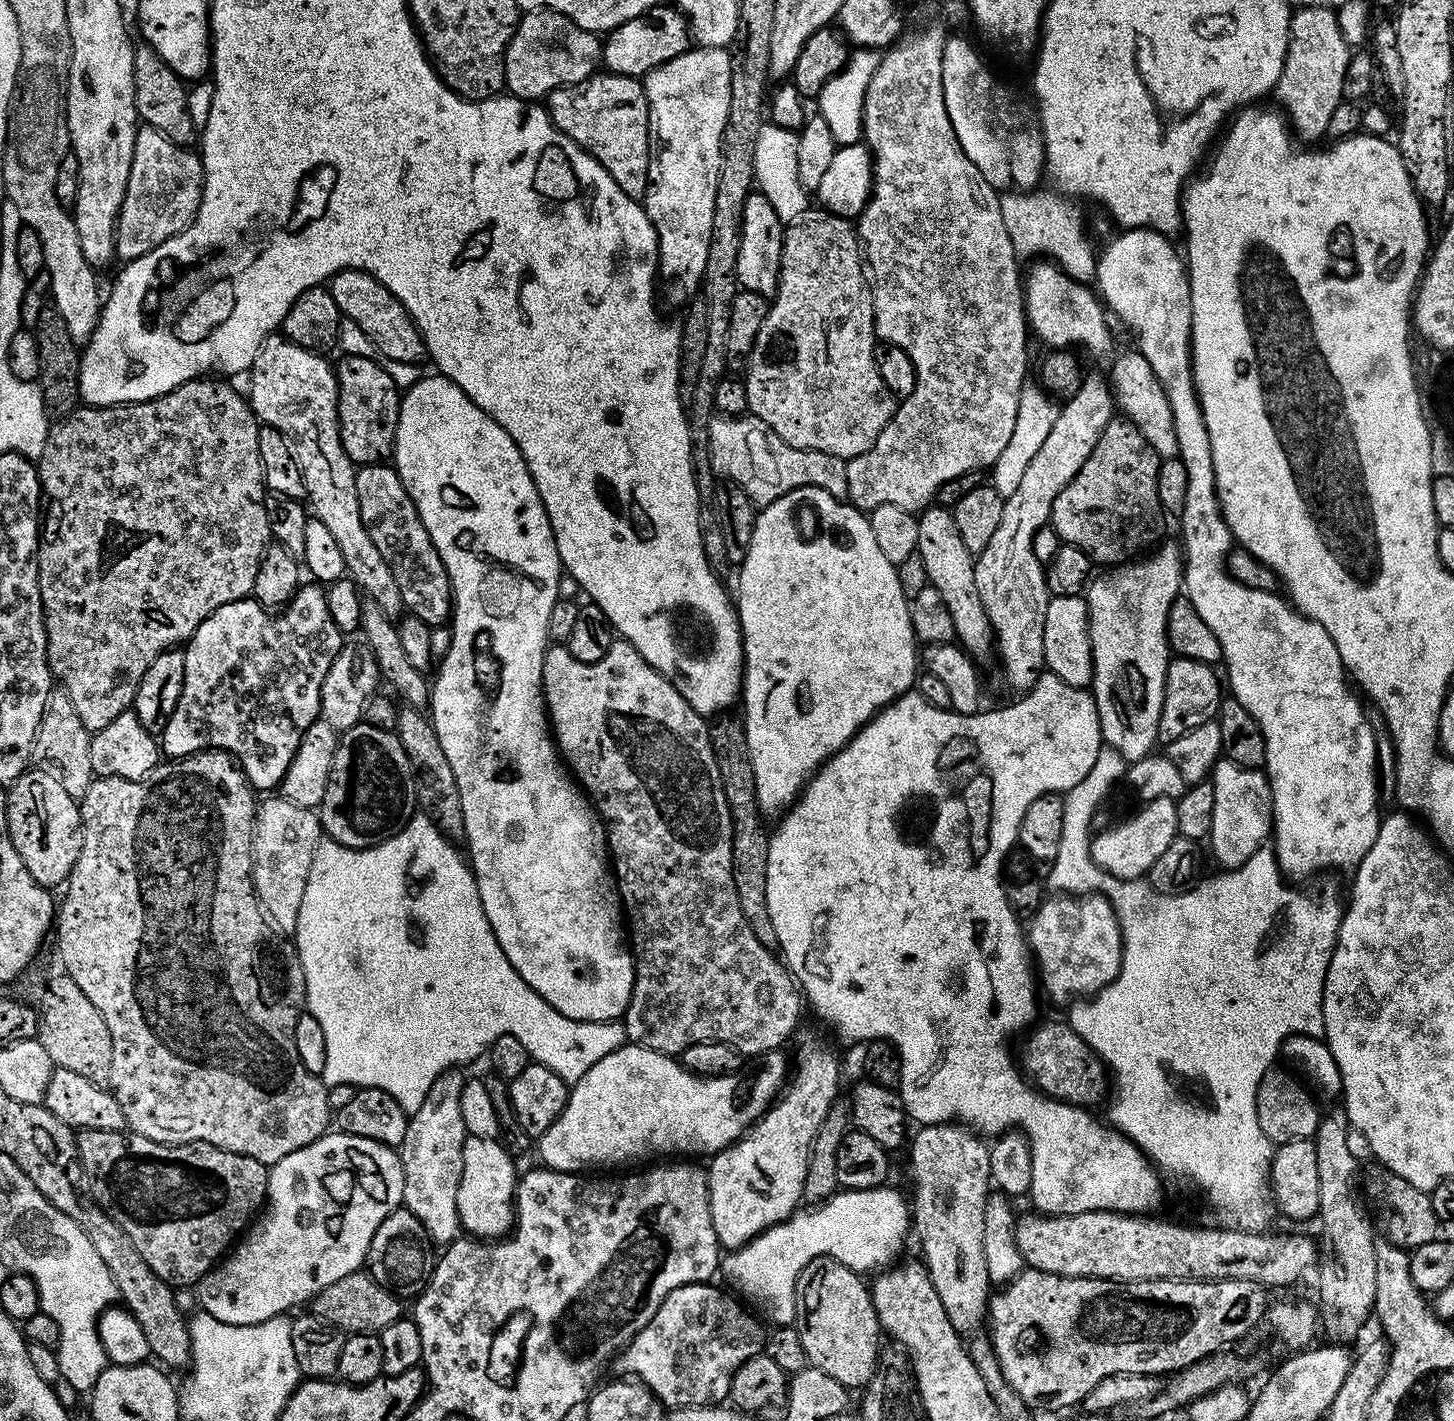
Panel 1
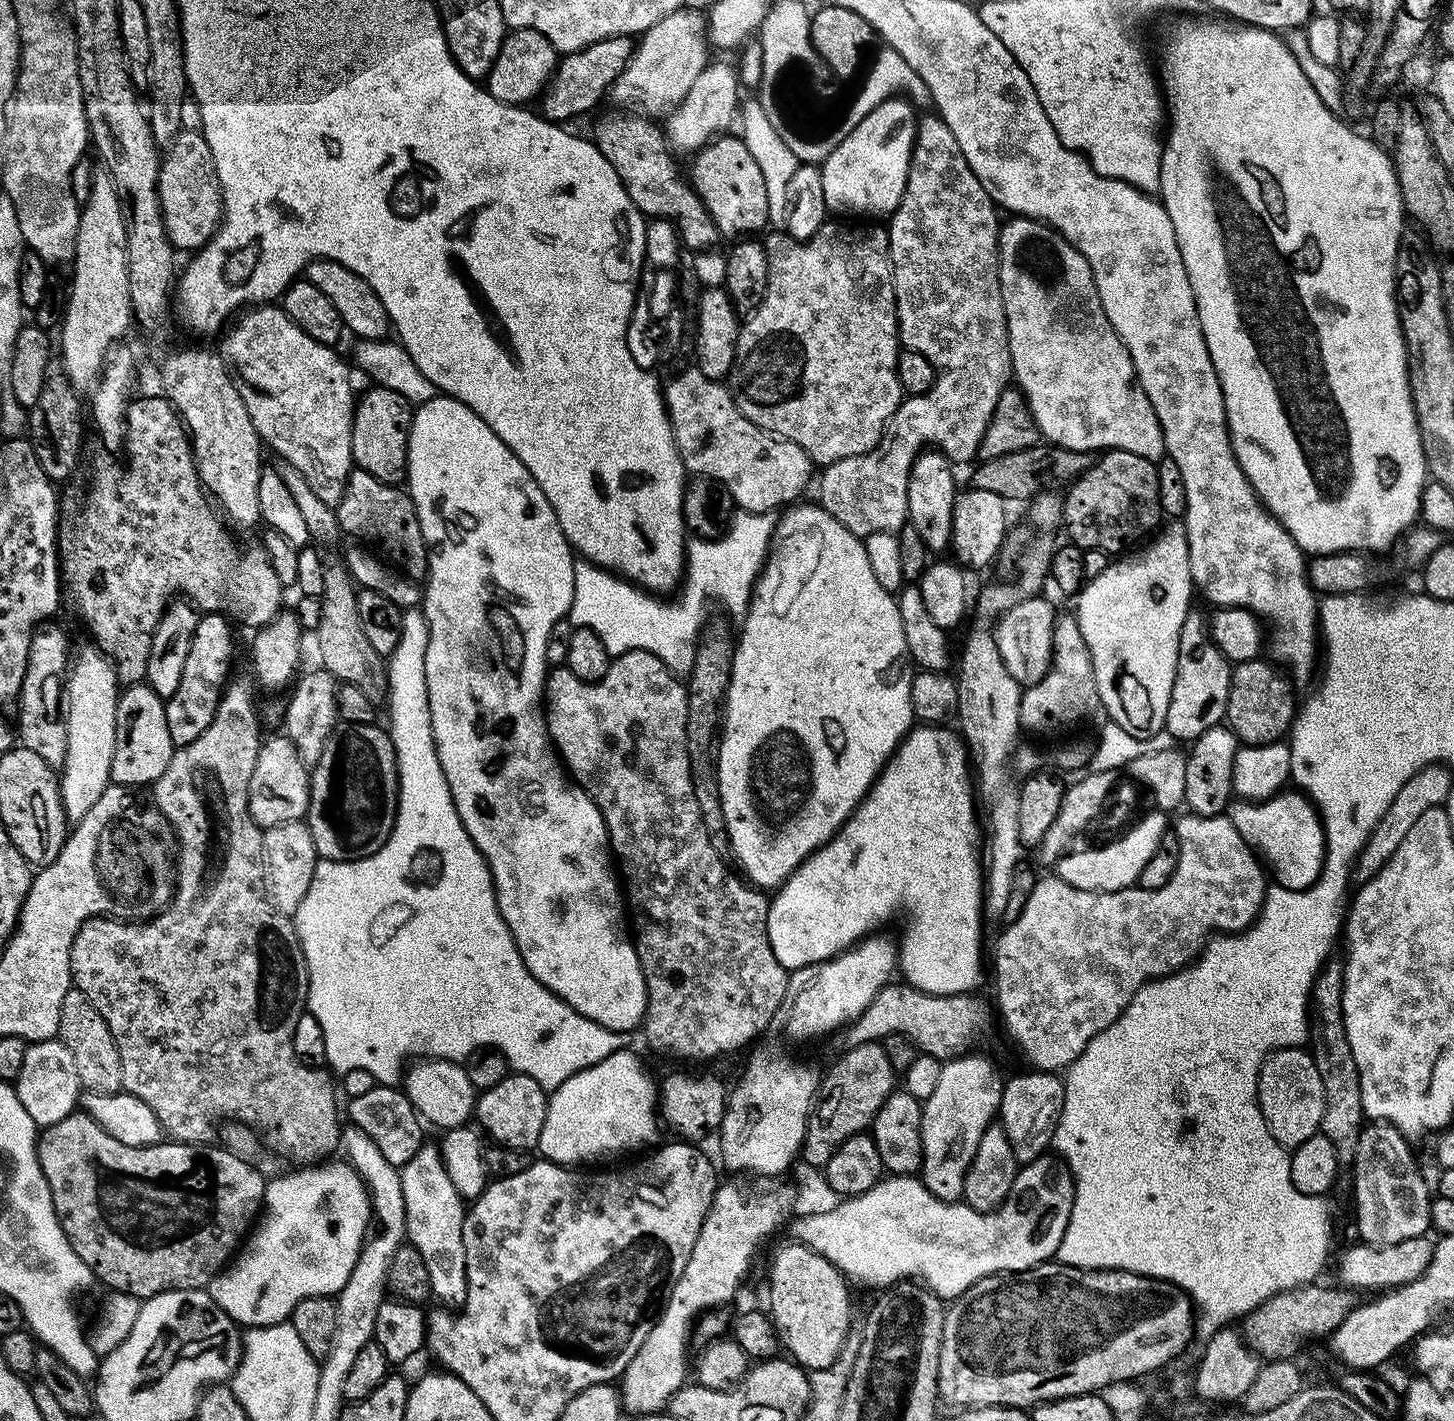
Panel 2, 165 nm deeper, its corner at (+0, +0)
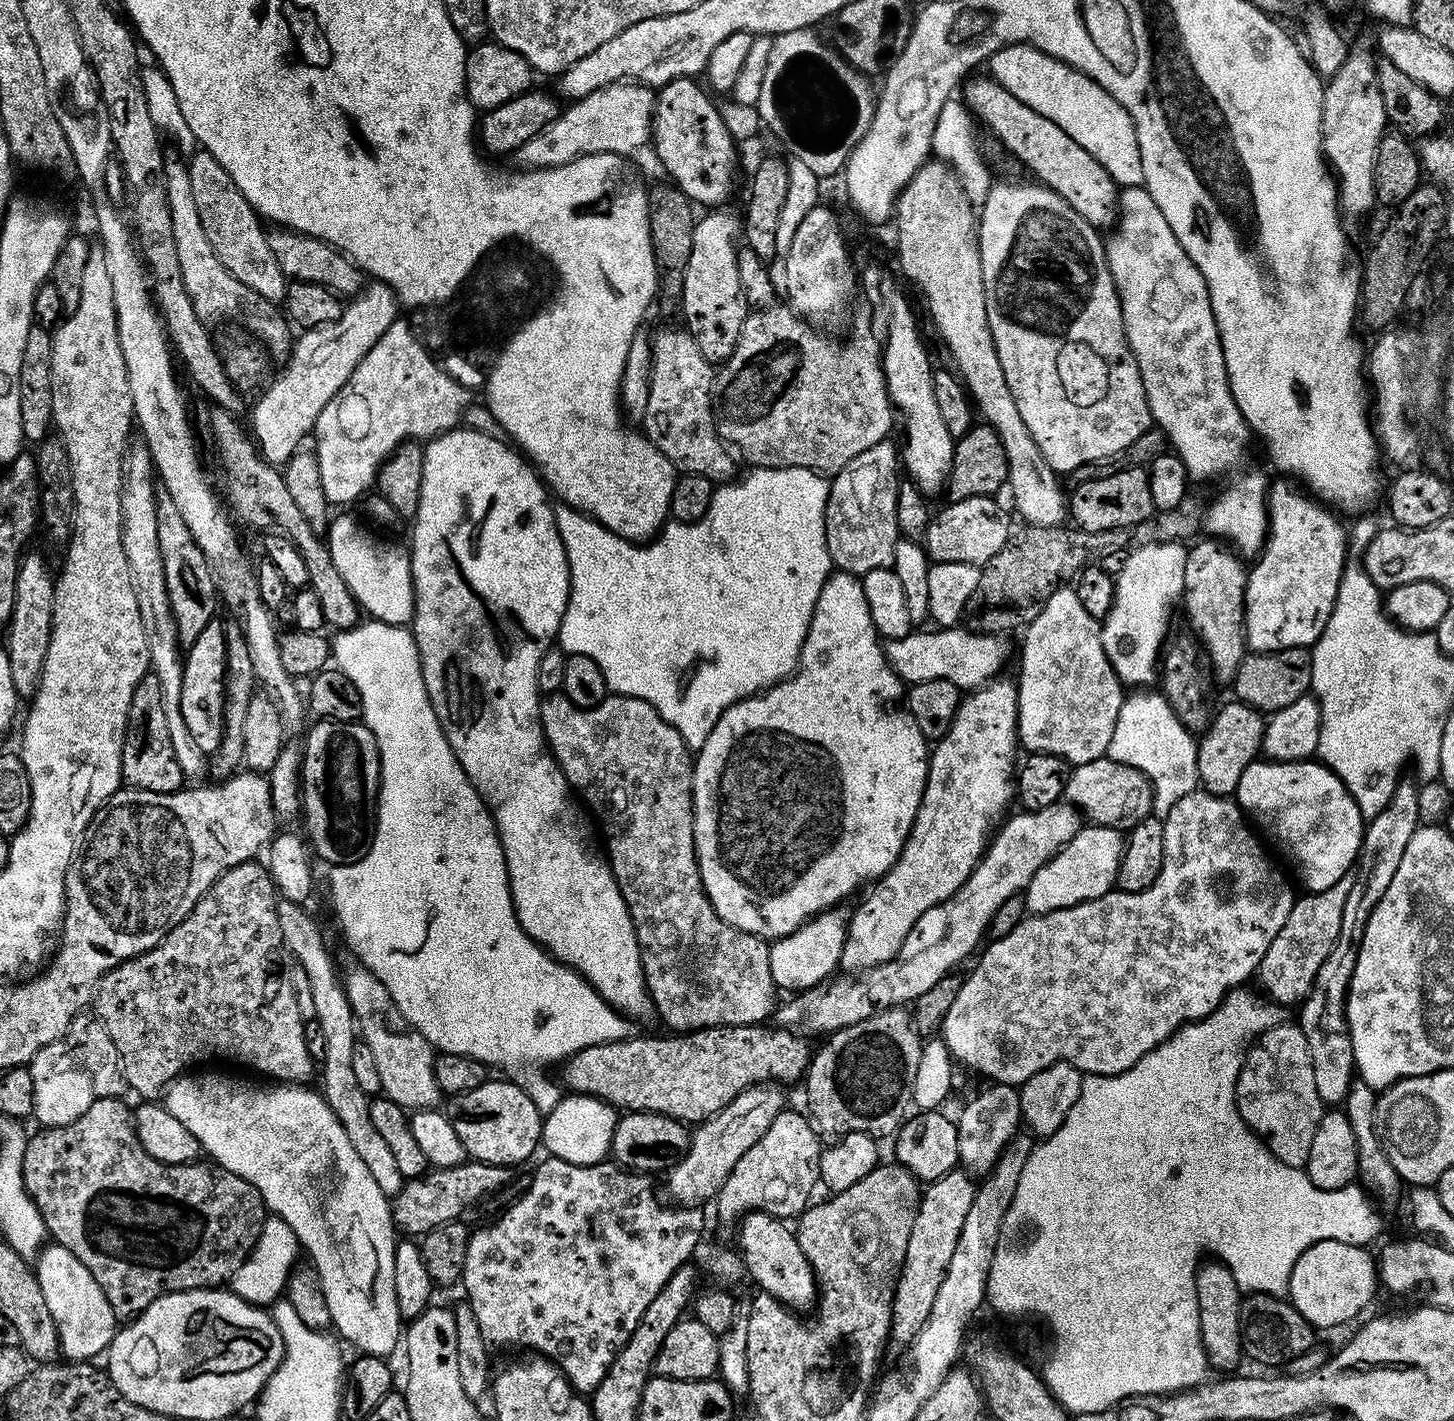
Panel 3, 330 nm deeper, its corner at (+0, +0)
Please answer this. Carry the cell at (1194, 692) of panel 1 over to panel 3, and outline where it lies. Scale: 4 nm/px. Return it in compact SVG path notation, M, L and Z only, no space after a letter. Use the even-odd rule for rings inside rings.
M1215 538L1203 539L1197 539L1197 544L1191 545L1186 554L1182 604L1184 603L1184 612L1188 615L1189 626L1196 631L1195 639L1202 645L1203 655L1210 665L1215 683L1217 680L1220 684L1231 685L1235 681L1238 666L1246 655L1244 591L1248 581L1248 568L1245 561L1221 541Z

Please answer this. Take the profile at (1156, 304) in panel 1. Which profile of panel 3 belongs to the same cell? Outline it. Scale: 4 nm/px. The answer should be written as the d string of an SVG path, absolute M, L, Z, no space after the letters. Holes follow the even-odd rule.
M1143 186L1119 193L1118 215L1110 235L1106 240L1108 269L1120 295L1124 333L1142 374L1155 427L1167 437L1171 451L1179 456L1193 481L1224 476L1224 489L1203 513L1203 531L1227 542L1241 557L1255 558L1268 539L1270 480L1256 468L1244 468L1250 429L1228 385L1206 278L1190 262L1190 254L1182 250L1170 222Z

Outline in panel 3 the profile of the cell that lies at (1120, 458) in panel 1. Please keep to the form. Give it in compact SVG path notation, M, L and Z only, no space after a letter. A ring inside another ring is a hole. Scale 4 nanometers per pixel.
M1143 467L1119 469L1110 478L1095 479L1075 485L1070 492L1070 516L1075 527L1085 532L1113 530L1114 527L1133 529L1136 524L1154 515L1148 473Z

